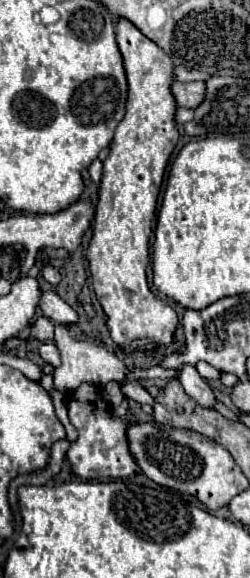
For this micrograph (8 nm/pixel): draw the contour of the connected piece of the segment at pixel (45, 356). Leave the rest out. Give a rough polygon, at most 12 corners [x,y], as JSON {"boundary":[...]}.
{"boundary":[[41,342],[38,353],[55,368],[61,358],[54,343]]}

